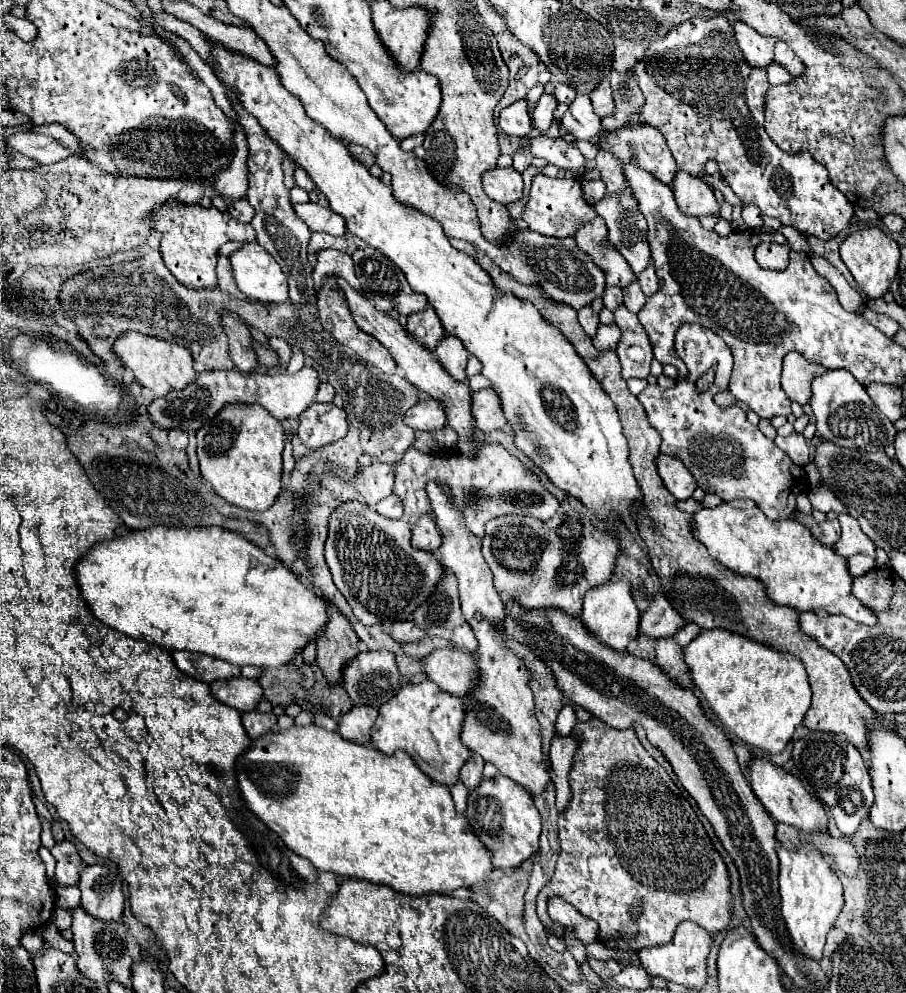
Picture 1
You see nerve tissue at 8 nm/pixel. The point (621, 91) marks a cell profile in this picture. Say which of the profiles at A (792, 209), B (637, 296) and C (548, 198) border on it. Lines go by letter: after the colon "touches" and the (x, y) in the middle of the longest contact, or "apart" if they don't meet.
A: touches (641, 91)
B: apart
C: apart

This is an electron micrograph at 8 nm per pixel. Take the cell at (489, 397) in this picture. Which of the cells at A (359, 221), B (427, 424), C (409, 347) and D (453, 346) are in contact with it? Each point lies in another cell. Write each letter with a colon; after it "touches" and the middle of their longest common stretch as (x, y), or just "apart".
A: touches (501, 406)
B: apart
C: touches (473, 416)
D: apart

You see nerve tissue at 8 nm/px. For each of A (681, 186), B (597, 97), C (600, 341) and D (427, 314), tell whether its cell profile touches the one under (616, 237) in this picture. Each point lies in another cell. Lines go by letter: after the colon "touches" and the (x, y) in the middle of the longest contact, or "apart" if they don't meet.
A: apart
B: apart
C: apart
D: apart

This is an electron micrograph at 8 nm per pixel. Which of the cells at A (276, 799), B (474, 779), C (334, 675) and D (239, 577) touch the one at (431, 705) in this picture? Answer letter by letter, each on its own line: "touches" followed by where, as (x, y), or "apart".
A: touches (414, 762)
B: touches (462, 766)
C: apart
D: apart

